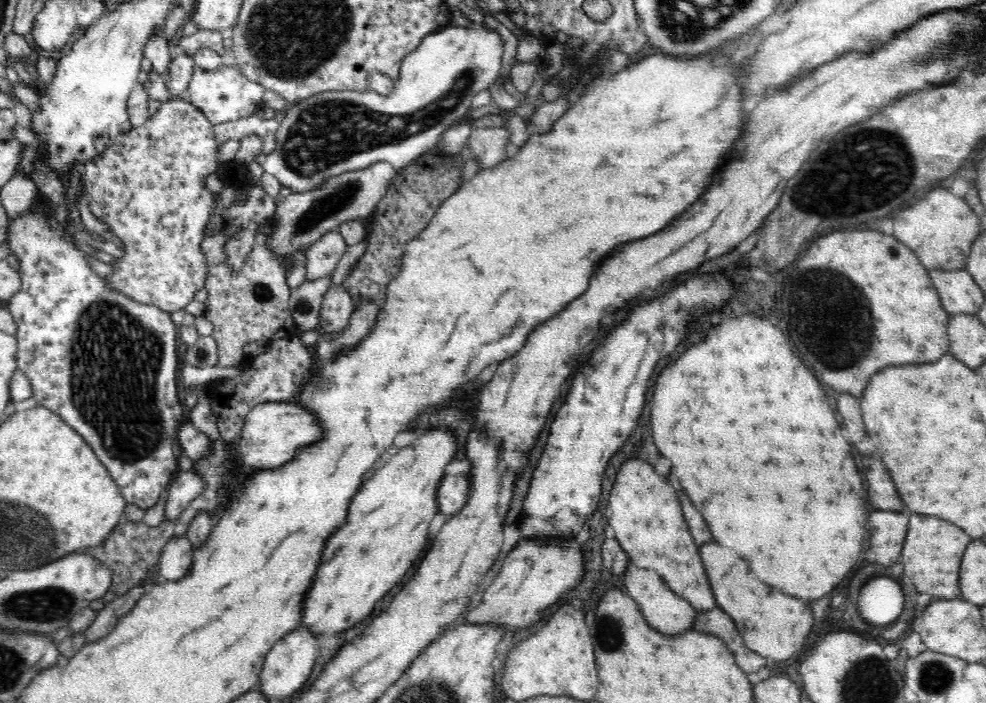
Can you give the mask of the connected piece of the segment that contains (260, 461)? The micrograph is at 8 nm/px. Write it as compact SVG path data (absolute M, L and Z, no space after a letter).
M289 401L257 404L244 421L241 441L237 445L239 461L244 467L257 471L272 470L291 462L300 449L315 444L324 436L316 415Z

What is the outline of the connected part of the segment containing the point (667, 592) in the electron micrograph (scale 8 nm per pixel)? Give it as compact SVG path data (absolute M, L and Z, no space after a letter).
M630 561L625 568L623 580L624 590L634 600L638 600L638 606L640 606L642 614L646 616L650 626L656 626L656 630L660 630L664 634L678 634L678 632L684 632L690 626L693 626L695 614L697 613L695 608L692 608L684 598L680 600L680 596L676 596L676 593L672 591L656 571L636 568L632 561Z

